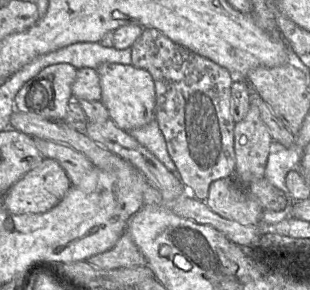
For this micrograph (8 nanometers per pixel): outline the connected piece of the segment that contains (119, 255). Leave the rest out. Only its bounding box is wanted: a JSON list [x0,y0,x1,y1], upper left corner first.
[87,231,145,269]

